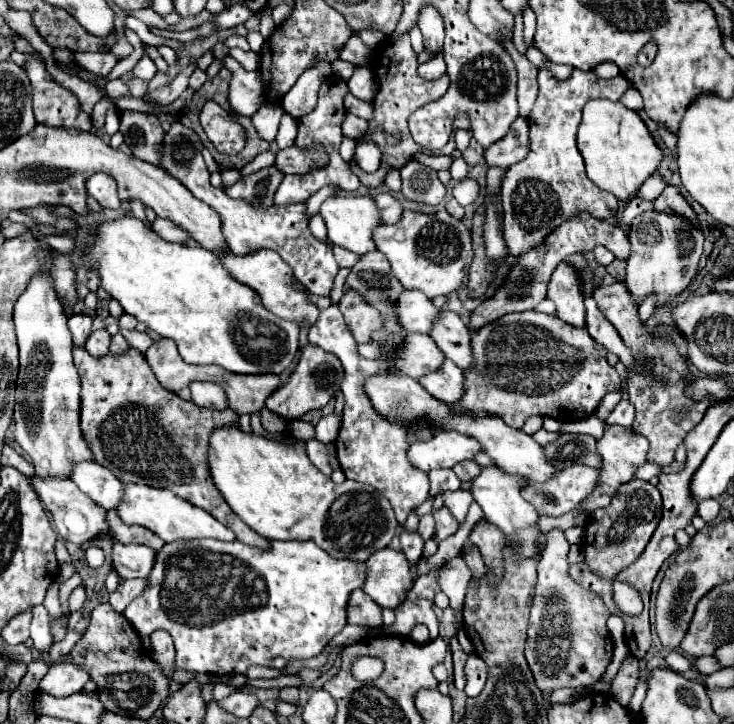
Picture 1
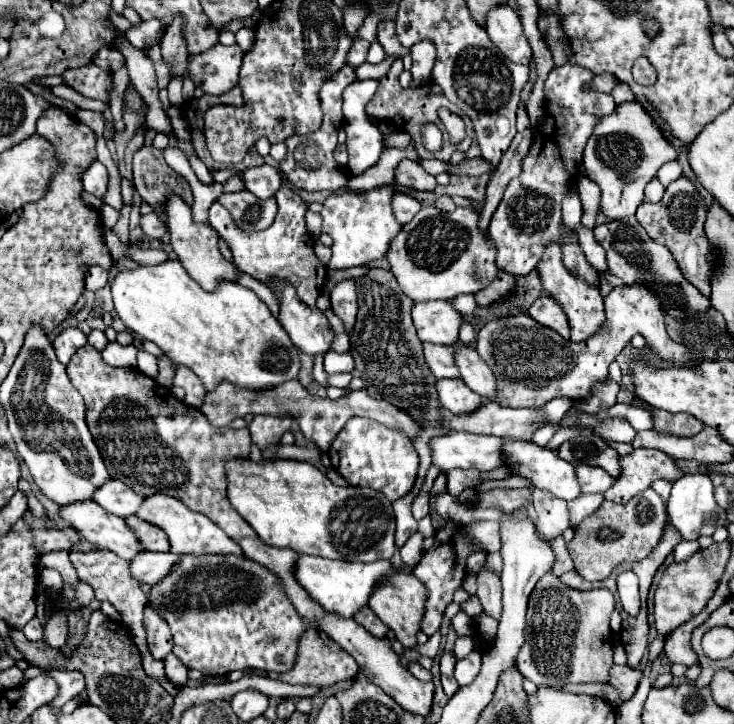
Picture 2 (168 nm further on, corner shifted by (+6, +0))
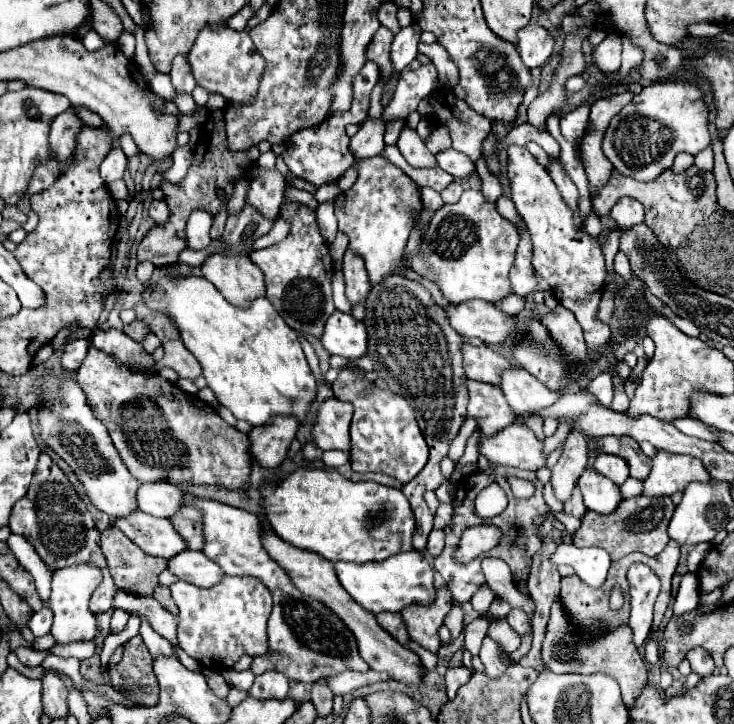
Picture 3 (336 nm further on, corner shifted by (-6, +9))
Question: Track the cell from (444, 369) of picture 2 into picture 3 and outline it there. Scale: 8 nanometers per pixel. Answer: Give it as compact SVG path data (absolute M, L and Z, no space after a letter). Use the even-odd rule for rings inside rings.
M464 344L462 356L464 356L464 370L470 380L496 384L496 386L500 384L500 374L504 374L504 370L510 370L514 366L508 358L500 356L488 346L474 348L470 344Z

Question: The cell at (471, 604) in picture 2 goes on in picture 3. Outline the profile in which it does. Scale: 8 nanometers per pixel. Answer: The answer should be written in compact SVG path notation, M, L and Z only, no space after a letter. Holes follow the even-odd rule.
M506 618L490 622L488 636L490 636L504 652L508 652L508 654L512 654L512 652L520 646L520 636L514 634L514 630L508 626Z

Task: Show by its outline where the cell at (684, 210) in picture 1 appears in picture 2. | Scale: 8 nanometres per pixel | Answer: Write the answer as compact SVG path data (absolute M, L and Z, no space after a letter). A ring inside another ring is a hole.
M680 177L674 183L670 183L664 191L664 197L660 203L642 203L636 211L636 219L640 221L640 225L646 229L646 233L650 235L650 239L654 239L656 243L666 245L682 275L696 287L702 291L702 295L710 295L710 277L712 277L712 257L714 251L708 243L708 237L704 233L704 219L706 219L706 207L704 201L700 197L700 193L696 191L696 187L686 179Z

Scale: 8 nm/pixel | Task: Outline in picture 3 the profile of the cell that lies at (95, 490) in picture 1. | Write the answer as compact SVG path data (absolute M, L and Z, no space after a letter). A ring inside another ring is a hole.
M170 482L142 484L136 494L138 508L156 518L172 518L172 514L184 506L184 502L180 502L182 496L184 492Z

